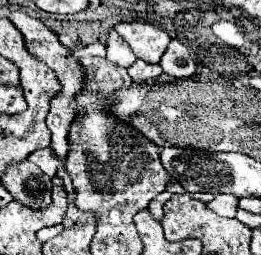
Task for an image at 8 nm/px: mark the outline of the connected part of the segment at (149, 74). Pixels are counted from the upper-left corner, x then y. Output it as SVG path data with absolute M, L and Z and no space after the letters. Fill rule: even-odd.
M135 60L135 64L129 66L127 72L133 78L133 82L149 82L149 80L155 80L157 76L161 76L163 70L159 64L147 64L143 60Z

